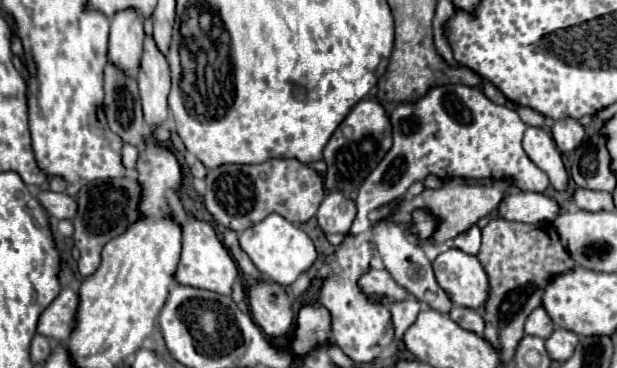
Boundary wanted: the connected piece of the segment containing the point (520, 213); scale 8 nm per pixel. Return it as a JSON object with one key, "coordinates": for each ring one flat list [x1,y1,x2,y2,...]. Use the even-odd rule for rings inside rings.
{"coordinates":[[511,192,503,198,497,214,511,222,553,222,559,204,541,192]]}

